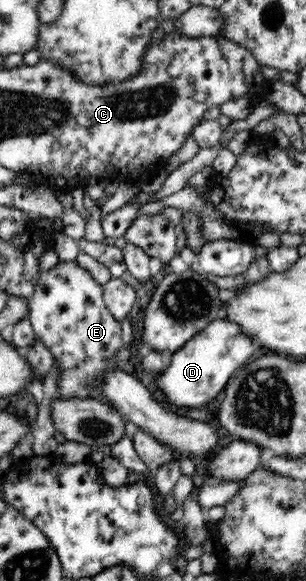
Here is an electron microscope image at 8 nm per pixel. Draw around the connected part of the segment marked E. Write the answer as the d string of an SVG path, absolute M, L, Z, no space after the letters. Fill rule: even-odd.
M74 262L57 264L42 272L29 302L29 315L36 337L46 344L54 358L61 363L58 388L62 398L95 398L91 387L97 377L108 368L104 359L124 346L122 329L106 309L102 299L102 286L87 271Z

